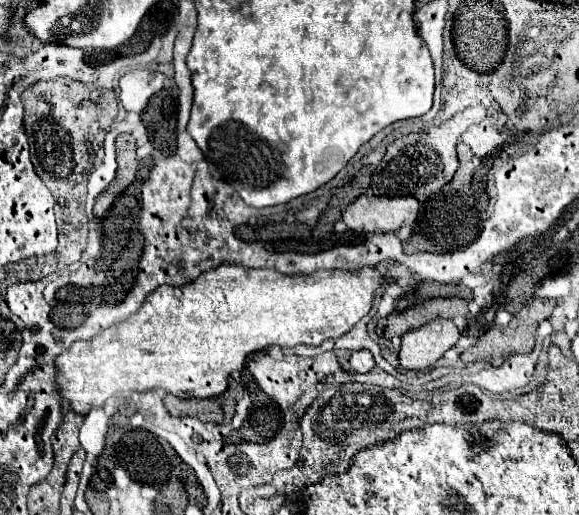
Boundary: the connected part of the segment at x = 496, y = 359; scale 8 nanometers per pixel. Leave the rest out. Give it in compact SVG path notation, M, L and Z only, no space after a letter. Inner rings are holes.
M533 298L531 306L519 316L513 316L507 326L493 326L477 338L475 346L465 352L465 360L487 360L491 364L503 364L507 354L525 354L531 352L535 344L535 330L539 320L551 316L555 306L543 302L543 298ZM473 352L473 356L471 356ZM485 352L485 354L475 354Z

